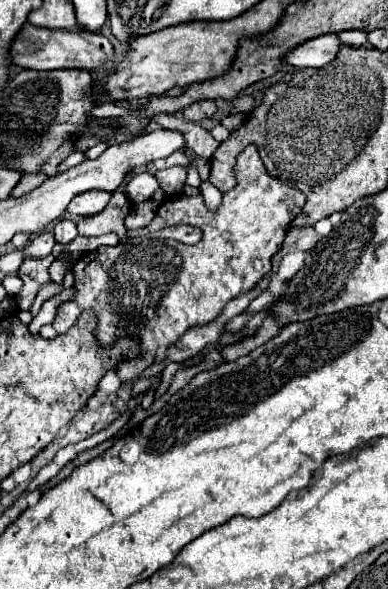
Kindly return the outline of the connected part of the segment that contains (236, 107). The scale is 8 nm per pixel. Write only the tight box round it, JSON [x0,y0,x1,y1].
[230,95,254,113]

